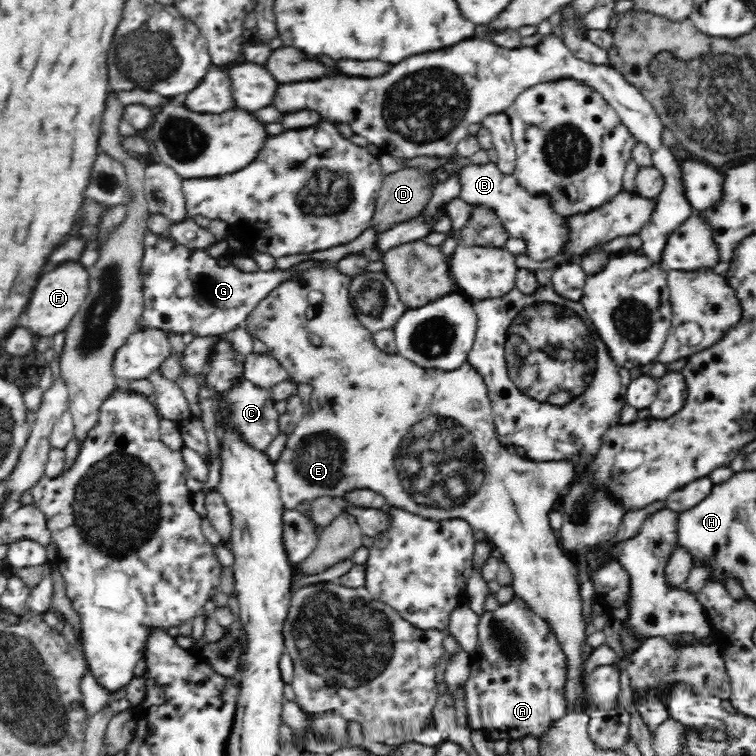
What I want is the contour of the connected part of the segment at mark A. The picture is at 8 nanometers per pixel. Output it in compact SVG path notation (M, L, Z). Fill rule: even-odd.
M514 597L494 611L486 611L479 618L477 648L471 654L470 673L464 684L468 724L474 730L481 730L492 741L507 740L509 743L524 737L541 741L553 724L570 712L570 705L566 701L567 678L570 678L570 663L556 632L525 601Z

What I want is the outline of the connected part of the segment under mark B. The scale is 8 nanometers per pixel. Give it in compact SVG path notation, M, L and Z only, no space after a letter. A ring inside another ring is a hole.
M475 160L464 166L459 172L461 192L459 198L476 208L492 210L502 222L510 237L525 241L526 254L536 261L544 261L556 256L566 240L567 218L556 214L546 198L535 198L518 185L516 178L504 174L498 164L484 160Z

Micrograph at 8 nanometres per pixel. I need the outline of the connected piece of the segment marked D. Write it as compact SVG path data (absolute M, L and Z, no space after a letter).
M406 168L394 172L394 174L388 174L383 178L383 184L375 202L375 212L372 220L372 226L376 229L376 234L392 230L402 222L414 220L428 208L431 202L430 194L433 190L429 172L418 168Z

